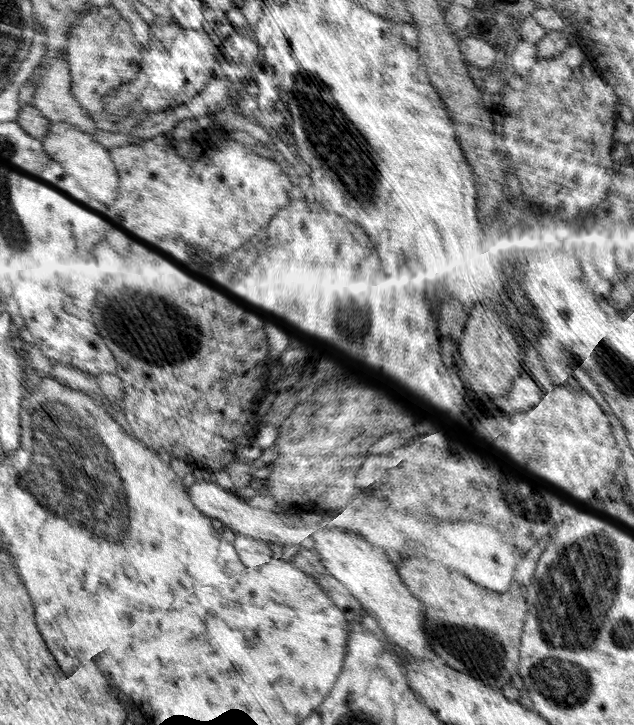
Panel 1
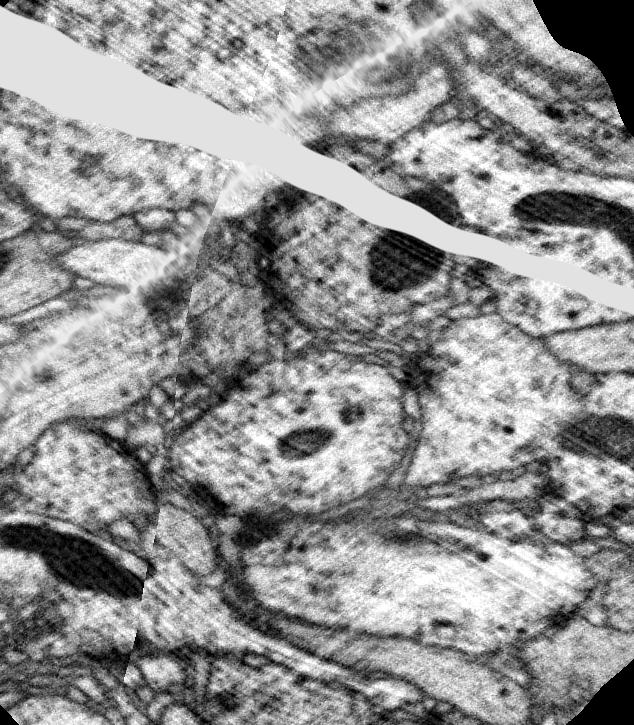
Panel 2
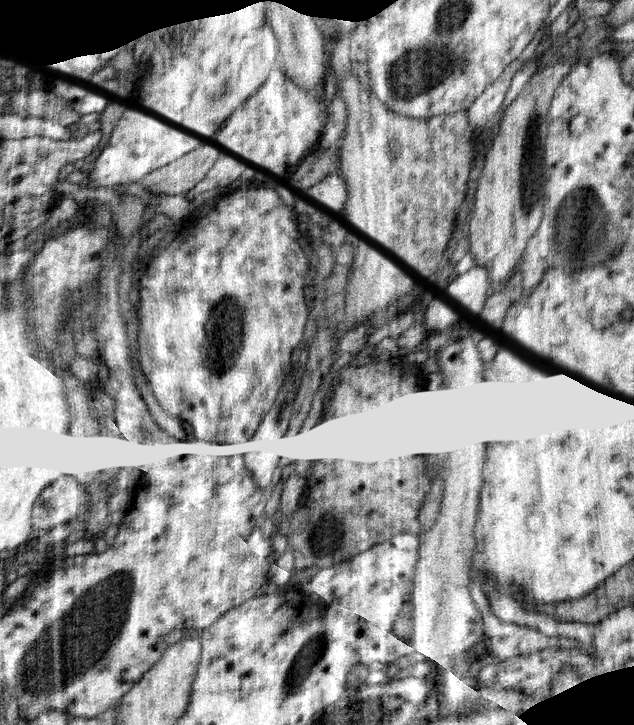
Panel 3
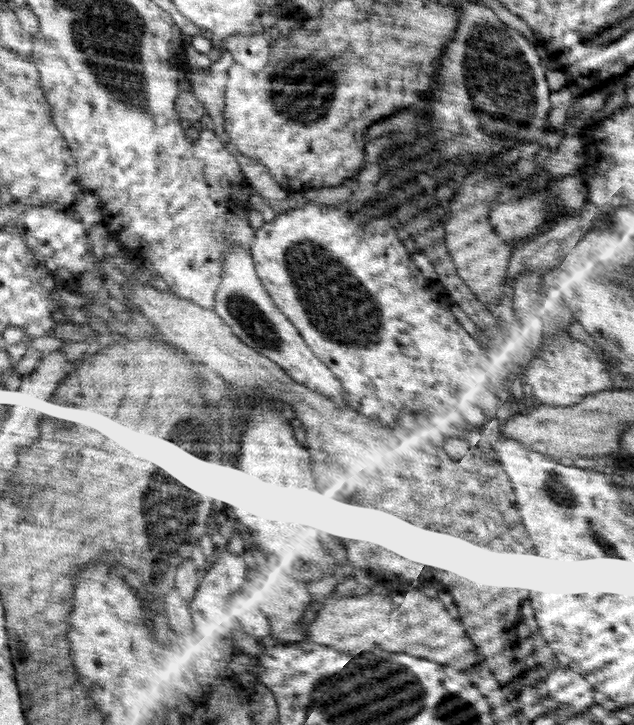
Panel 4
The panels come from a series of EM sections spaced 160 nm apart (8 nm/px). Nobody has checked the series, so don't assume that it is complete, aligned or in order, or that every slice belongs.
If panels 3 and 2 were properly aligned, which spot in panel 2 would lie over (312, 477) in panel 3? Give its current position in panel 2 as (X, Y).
(372, 301)

